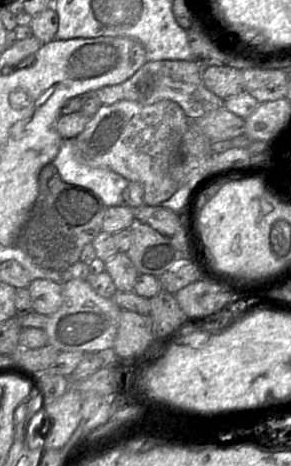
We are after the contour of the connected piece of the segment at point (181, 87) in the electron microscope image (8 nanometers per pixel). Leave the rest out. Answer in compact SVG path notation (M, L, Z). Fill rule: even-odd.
M184 60L147 61L123 83L102 87L94 93L103 105L112 105L121 100L135 101L142 104L171 100L183 109L189 120L196 120L224 107L224 99L218 97L203 84L202 73L205 67L209 66Z

